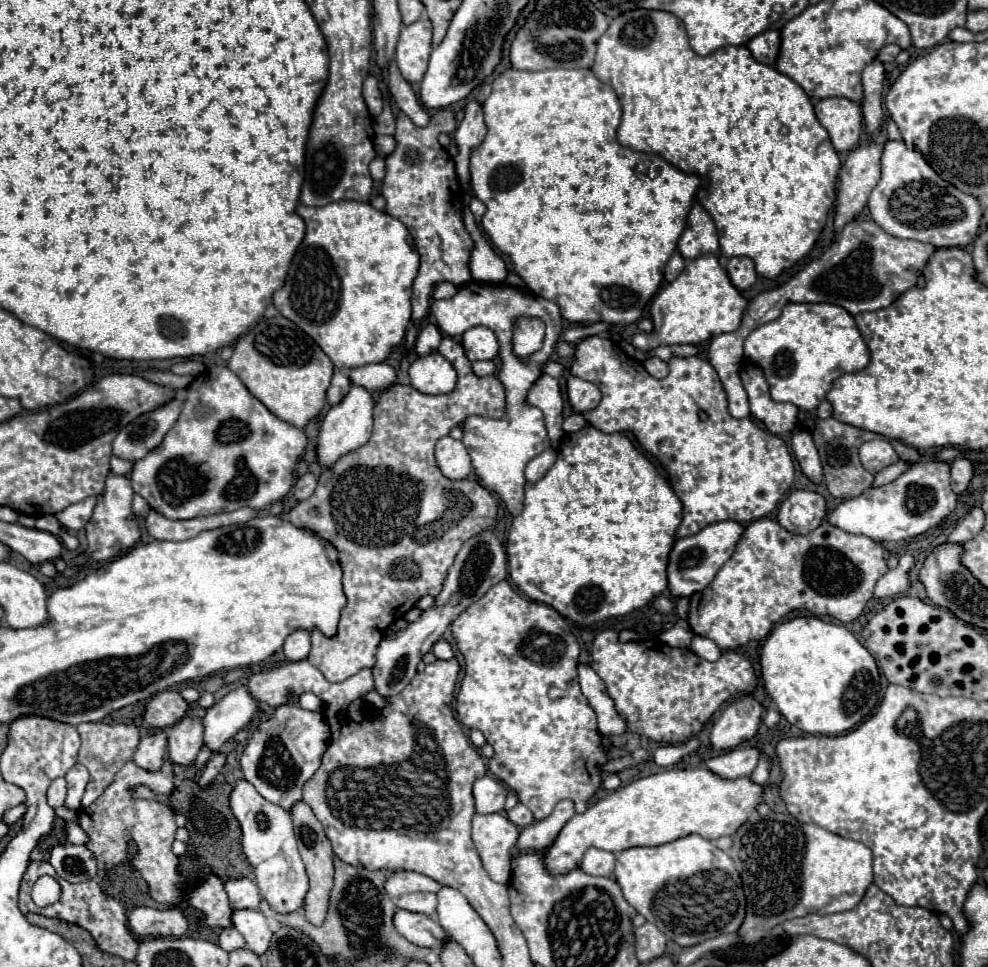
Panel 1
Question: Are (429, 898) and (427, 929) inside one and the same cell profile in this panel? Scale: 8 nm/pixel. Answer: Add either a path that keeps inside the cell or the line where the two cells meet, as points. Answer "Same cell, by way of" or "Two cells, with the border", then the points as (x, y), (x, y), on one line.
Two cells, with the border (398, 909), (412, 911), (413, 913), (420, 913), (421, 915), (426, 915), (430, 918), (435, 917)

